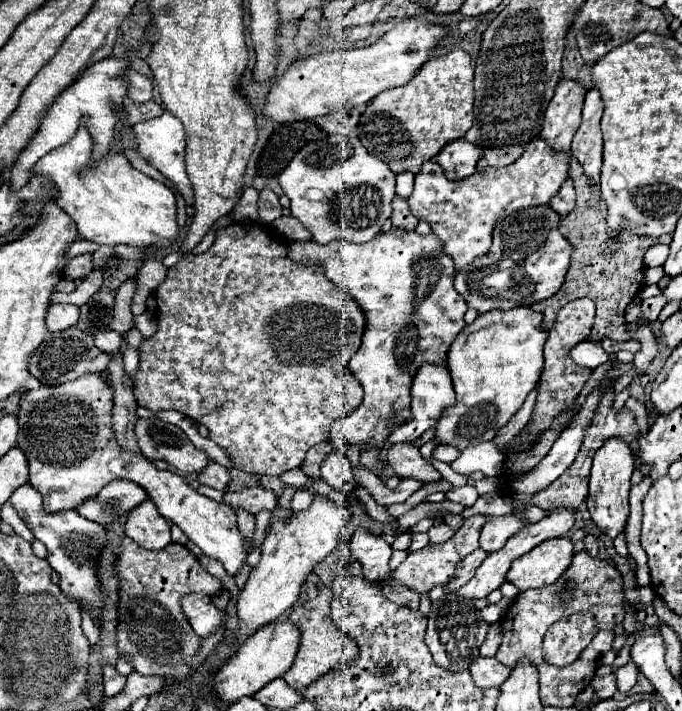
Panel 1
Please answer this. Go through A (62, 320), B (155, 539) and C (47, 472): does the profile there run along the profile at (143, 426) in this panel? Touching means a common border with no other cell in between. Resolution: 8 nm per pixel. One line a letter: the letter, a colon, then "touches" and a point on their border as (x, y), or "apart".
A: apart
B: apart
C: touches (146, 457)

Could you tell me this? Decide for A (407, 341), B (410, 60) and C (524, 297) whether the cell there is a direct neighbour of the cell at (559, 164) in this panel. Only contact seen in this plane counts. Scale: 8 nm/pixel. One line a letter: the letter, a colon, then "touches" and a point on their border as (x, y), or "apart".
A: touches (443, 250)
B: apart
C: touches (494, 227)

